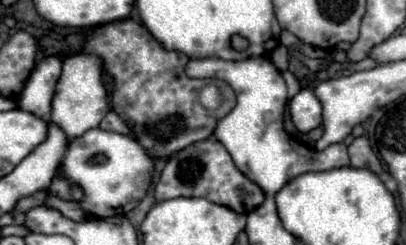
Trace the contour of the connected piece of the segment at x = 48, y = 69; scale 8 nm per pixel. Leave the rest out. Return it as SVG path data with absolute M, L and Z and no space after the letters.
M52 55L52 57L44 57L36 61L32 73L24 81L24 89L18 97L18 107L44 121L50 121L54 87L60 79L60 73L62 73L60 57Z

